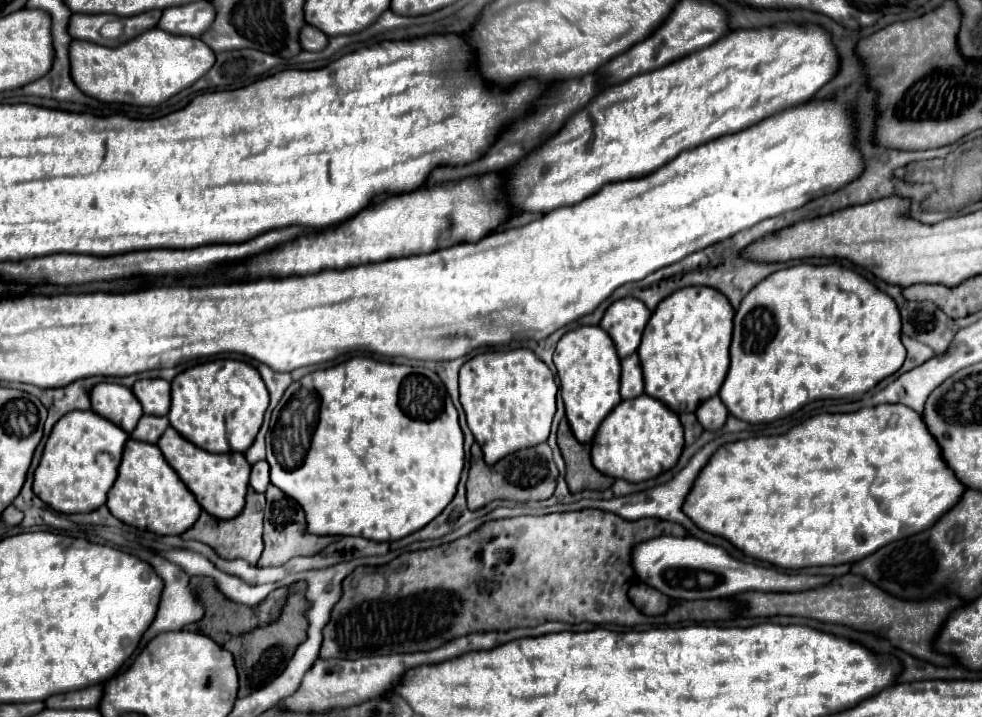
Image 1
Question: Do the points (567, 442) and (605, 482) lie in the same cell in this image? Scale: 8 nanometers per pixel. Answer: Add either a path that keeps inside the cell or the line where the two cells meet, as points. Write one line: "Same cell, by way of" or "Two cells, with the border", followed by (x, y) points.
Same cell, by way of (601, 481)

